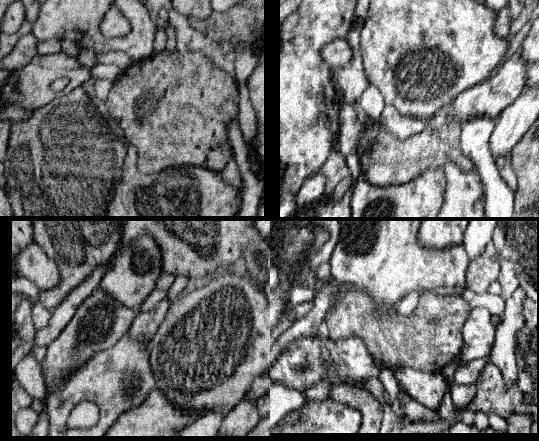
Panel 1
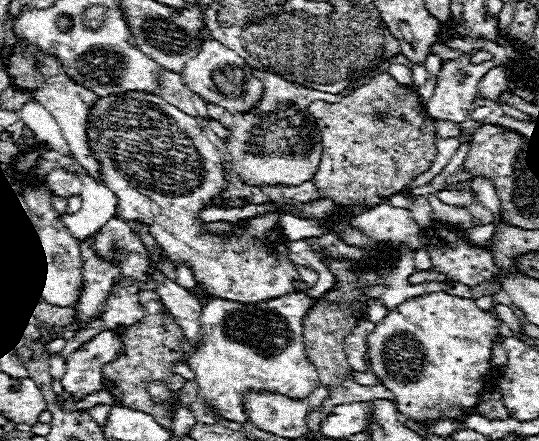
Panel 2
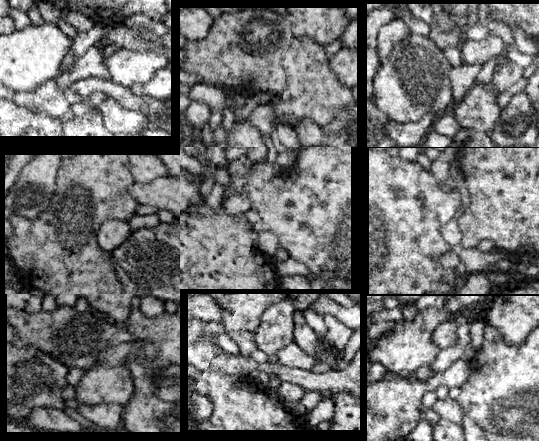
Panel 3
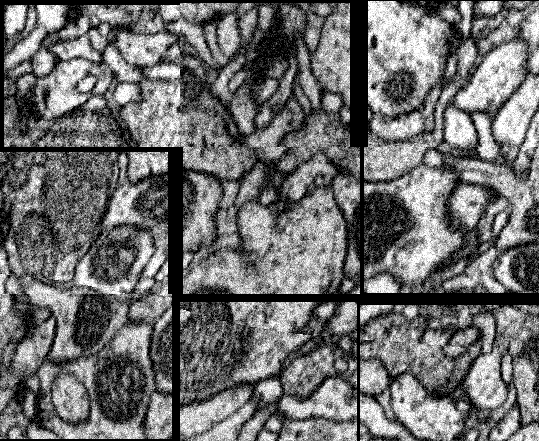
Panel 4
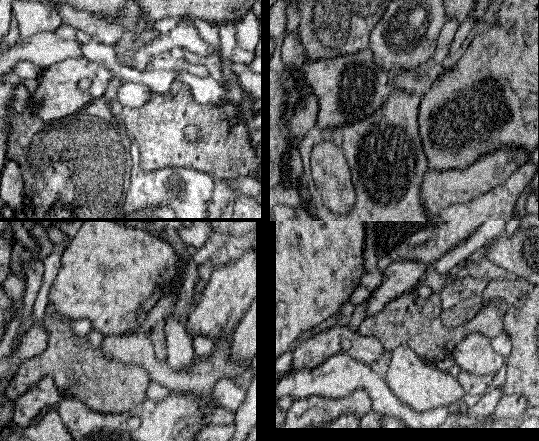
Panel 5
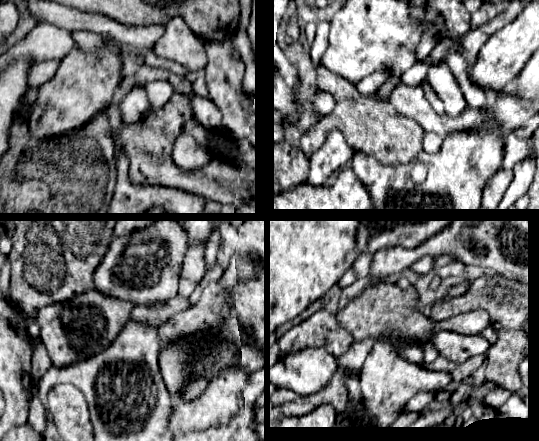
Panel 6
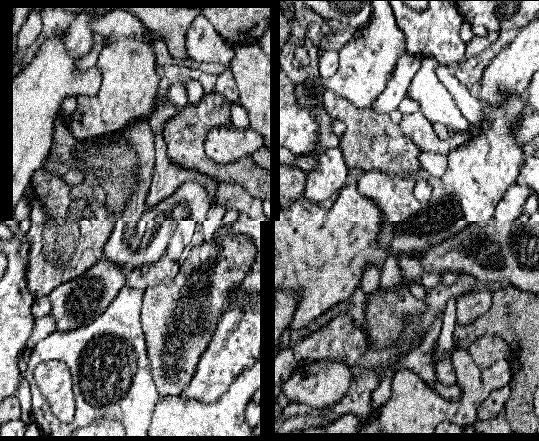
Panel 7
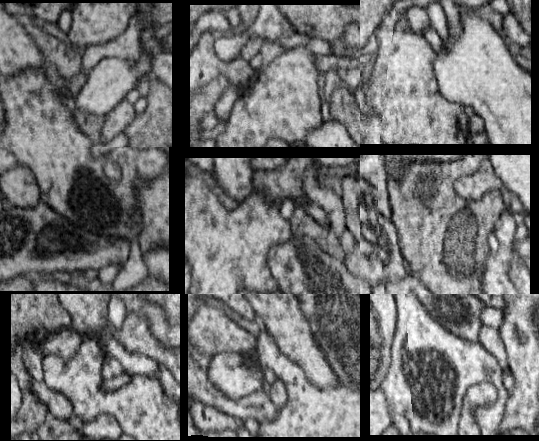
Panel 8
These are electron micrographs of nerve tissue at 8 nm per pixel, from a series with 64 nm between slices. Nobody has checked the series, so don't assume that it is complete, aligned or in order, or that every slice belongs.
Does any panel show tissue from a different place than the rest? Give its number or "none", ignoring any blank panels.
3

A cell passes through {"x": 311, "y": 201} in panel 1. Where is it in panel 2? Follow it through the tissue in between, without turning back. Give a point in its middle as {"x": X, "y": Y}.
{"x": 300, "y": 253}

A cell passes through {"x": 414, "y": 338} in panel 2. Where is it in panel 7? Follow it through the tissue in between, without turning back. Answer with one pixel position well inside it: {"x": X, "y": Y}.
{"x": 366, "y": 65}

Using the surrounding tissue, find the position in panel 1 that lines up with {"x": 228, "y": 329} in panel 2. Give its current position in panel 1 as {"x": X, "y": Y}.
{"x": 363, "y": 249}

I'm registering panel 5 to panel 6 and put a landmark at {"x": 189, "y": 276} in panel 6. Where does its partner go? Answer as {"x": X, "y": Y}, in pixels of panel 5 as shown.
{"x": 451, "y": 35}

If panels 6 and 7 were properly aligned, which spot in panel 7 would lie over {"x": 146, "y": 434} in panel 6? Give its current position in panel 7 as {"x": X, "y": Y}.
{"x": 125, "y": 409}

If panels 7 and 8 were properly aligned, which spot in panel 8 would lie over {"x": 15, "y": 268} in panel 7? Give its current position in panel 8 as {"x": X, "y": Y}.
{"x": 507, "y": 289}

